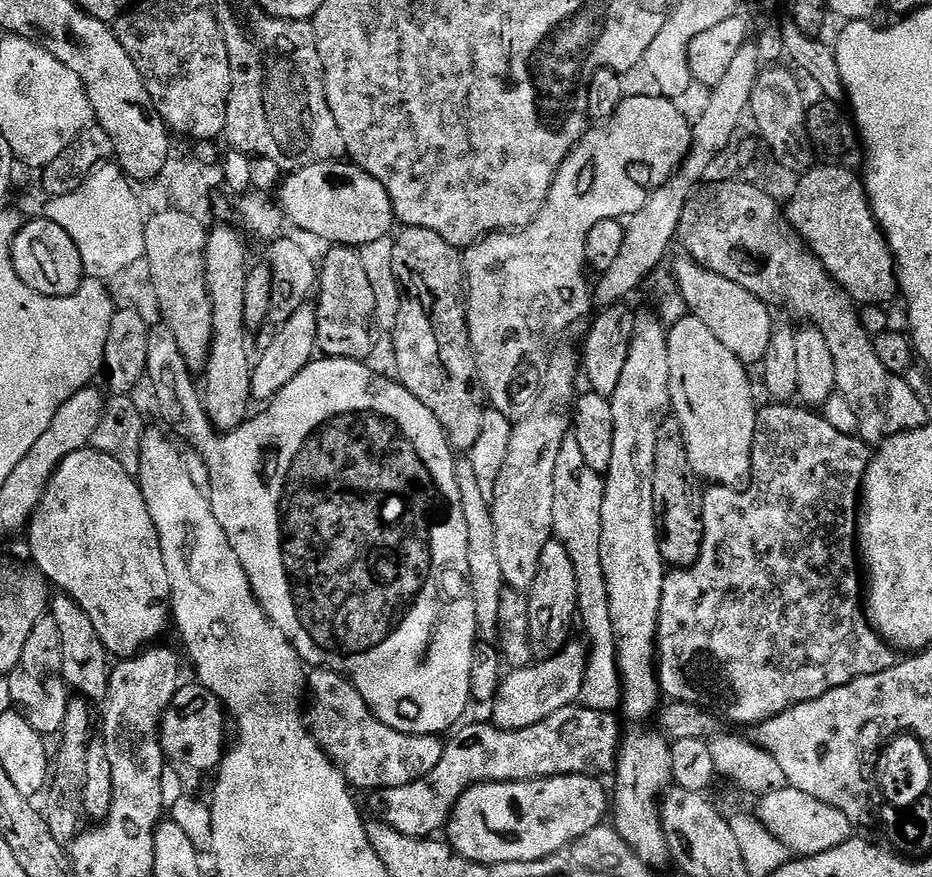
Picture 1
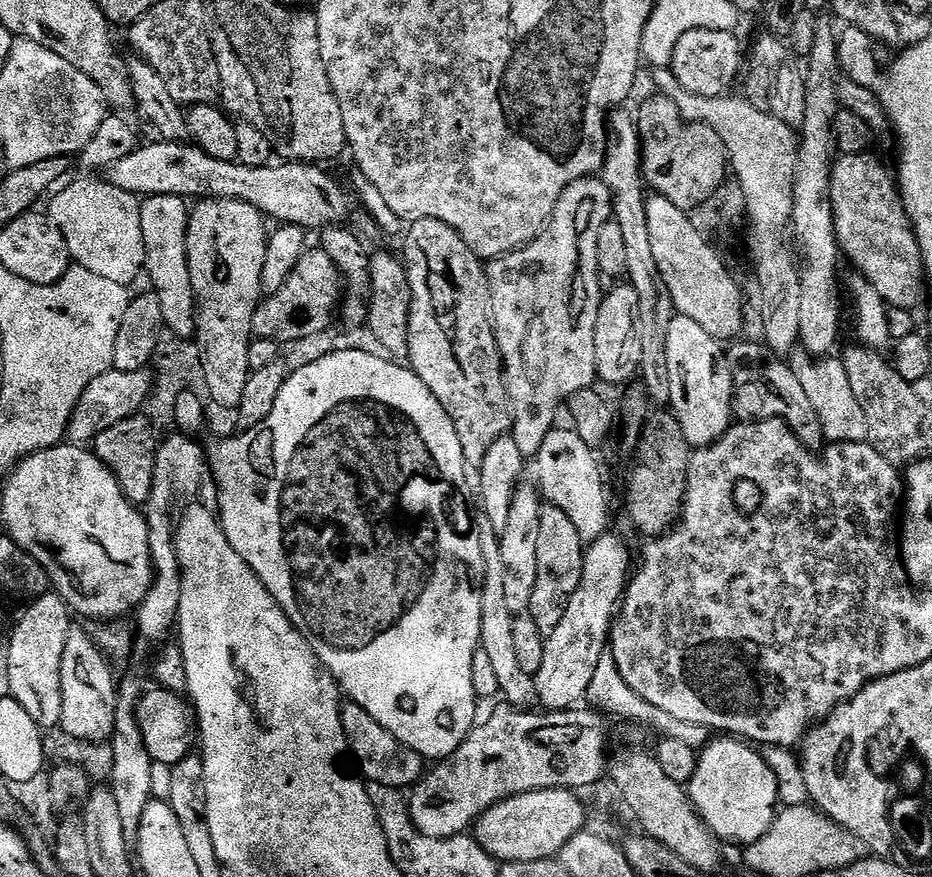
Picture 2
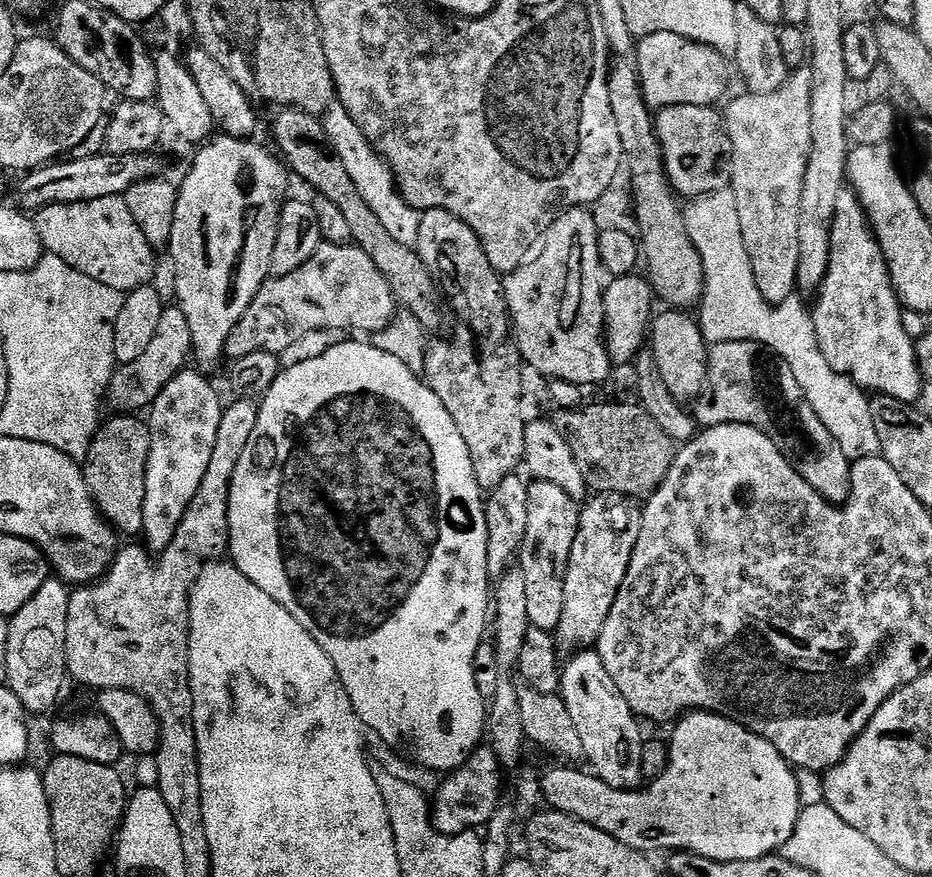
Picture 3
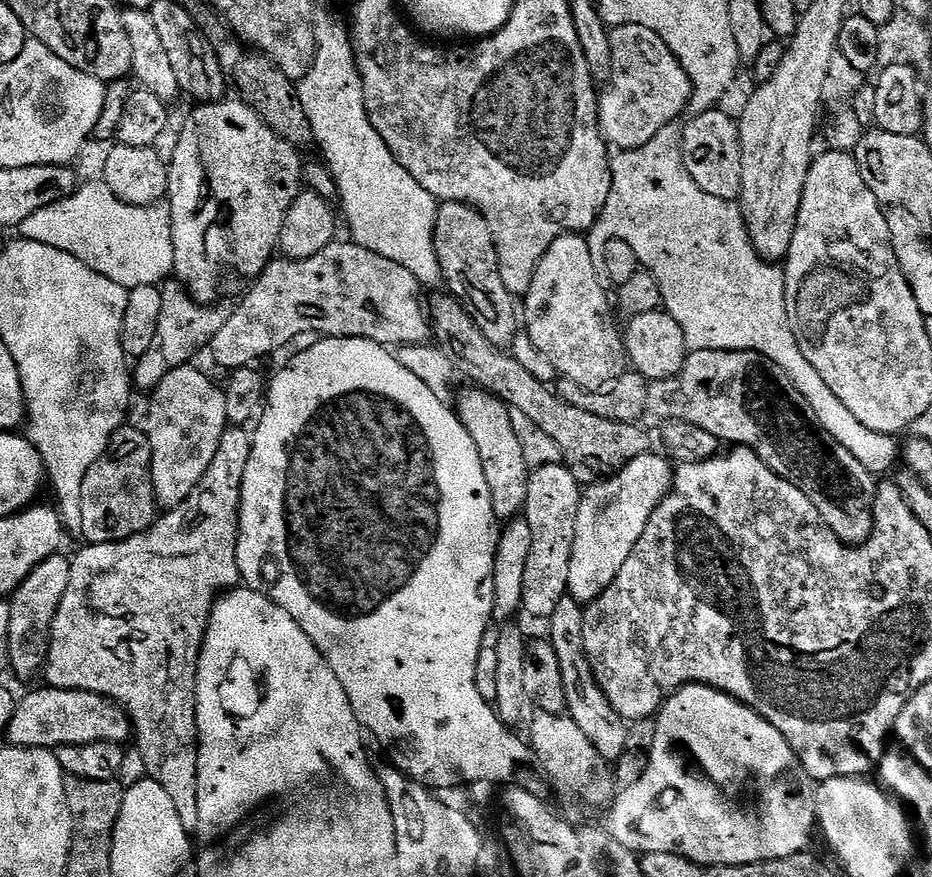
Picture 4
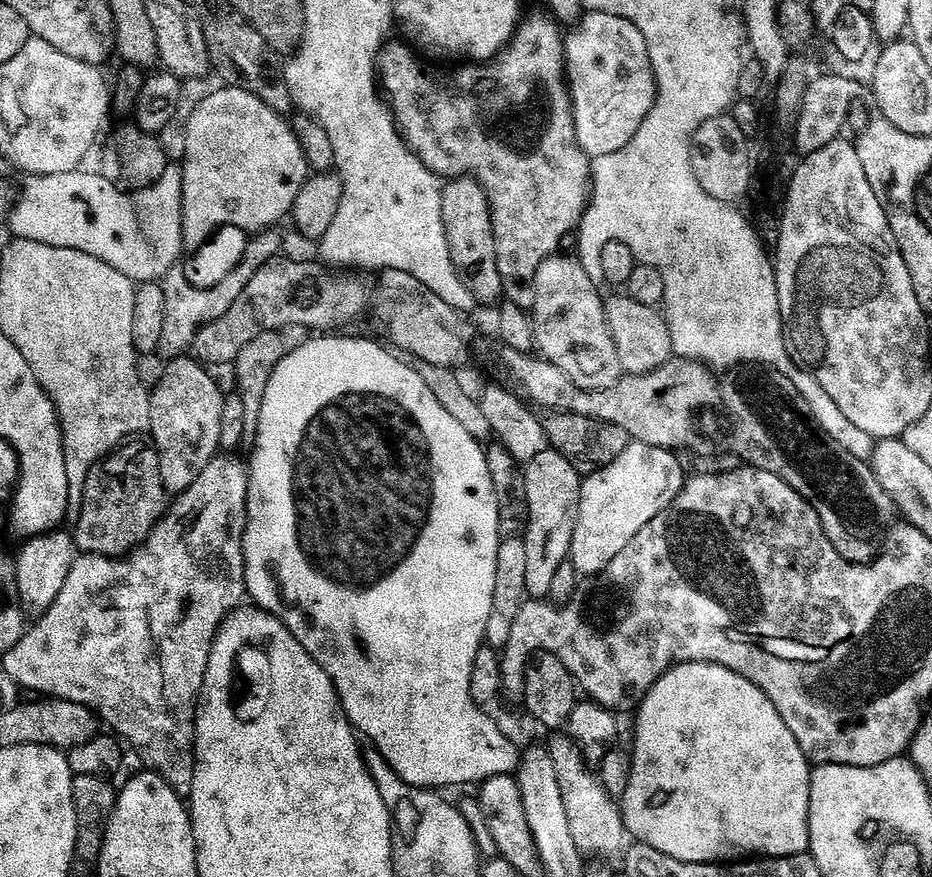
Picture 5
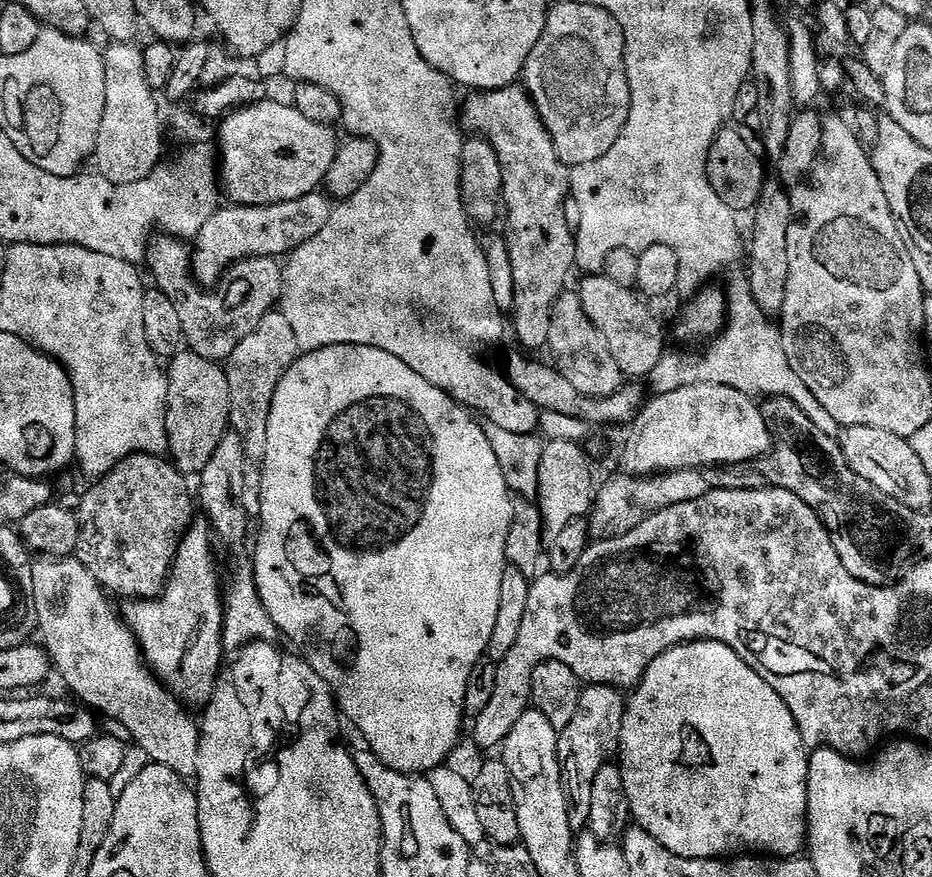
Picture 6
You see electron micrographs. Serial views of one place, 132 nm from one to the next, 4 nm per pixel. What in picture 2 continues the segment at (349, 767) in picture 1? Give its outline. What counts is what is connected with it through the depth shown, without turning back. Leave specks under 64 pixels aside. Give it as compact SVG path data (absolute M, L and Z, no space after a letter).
M348 702L341 707L340 713L342 730L348 739L351 759L354 764L356 759L356 764L360 767L359 775L365 781L373 780L382 782L382 786L408 790L424 775L426 771L424 757L410 750L406 745L398 743L386 729L378 726L378 722L374 722L374 718L370 718L370 714L366 714L366 710L362 710L362 706Z

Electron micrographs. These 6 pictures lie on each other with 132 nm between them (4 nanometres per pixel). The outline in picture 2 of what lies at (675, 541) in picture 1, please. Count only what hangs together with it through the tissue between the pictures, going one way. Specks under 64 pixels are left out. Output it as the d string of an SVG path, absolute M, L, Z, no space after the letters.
M668 410L649 415L636 446L632 469L628 472L628 489L624 492L624 504L632 524L644 538L666 536L676 527L684 510L684 495L688 485L688 467L693 449L682 434L682 426Z

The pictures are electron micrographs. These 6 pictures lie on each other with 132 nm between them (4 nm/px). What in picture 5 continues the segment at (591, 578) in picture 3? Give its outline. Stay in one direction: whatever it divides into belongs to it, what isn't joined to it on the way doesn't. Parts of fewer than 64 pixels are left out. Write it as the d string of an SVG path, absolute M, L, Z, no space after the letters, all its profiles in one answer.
M635 442L629 443L628 448L622 450L622 454L618 454L612 464L589 472L592 473L589 476L587 473L580 485L580 505L570 557L570 562L584 578L591 578L606 570L606 566L610 566L610 562L614 562L614 558L618 558L618 554L622 554L622 550L626 550L626 546L630 546L630 542L638 538L638 530L642 530L642 526L658 518L658 514L662 514L676 501L686 483L686 477L672 450Z

